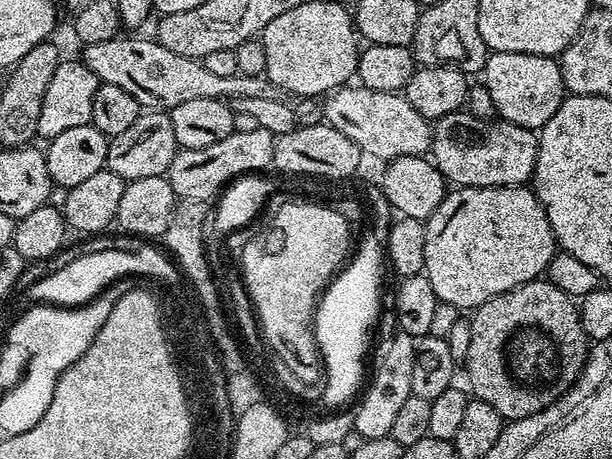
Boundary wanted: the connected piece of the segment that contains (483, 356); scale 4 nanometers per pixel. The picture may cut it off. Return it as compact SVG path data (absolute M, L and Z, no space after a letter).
M547 279L527 281L502 295L494 295L494 299L482 303L474 310L470 320L472 323L470 327L470 351L466 362L468 381L472 384L470 393L473 398L490 403L490 406L494 407L494 410L498 411L498 415L502 418L513 421L514 419L522 419L526 415L534 415L534 411L542 411L546 407L550 407L550 403L554 403L559 397L567 394L573 388L571 385L580 381L580 372L588 358L590 340L583 331L577 302L570 295L566 295L566 291L558 291L558 287L554 287L554 283L550 283Z

